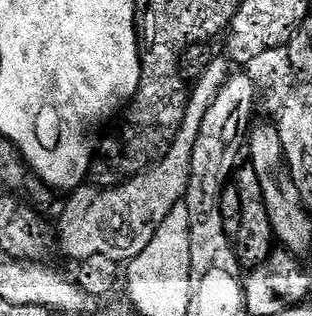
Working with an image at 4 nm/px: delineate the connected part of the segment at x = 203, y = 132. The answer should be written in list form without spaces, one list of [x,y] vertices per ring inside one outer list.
[[[238,71],[236,75],[231,74],[222,85],[201,123],[200,133],[193,148],[189,185],[184,198],[186,210],[189,212],[191,260],[208,259],[222,263],[222,269],[226,273],[239,272],[240,266],[232,239],[224,231],[221,199],[229,182],[228,177],[233,176],[239,164],[238,157],[241,151],[243,154],[248,141],[256,91],[258,89],[255,81],[244,71]]]

